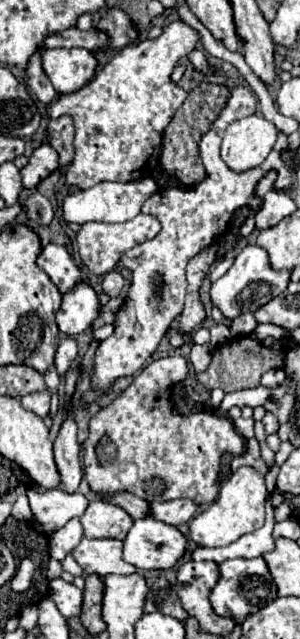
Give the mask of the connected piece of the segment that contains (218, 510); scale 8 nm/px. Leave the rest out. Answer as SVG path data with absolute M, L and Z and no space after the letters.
M241 466L237 472L231 474L231 478L221 486L221 492L217 500L197 514L191 524L191 540L199 546L229 546L231 542L239 540L241 536L261 528L265 524L265 498L267 498L267 486L265 476L261 476L251 466Z

